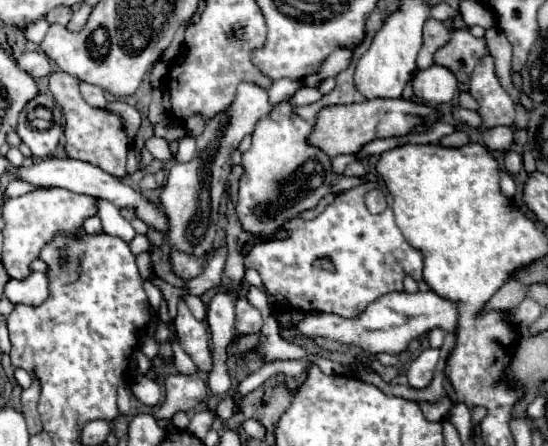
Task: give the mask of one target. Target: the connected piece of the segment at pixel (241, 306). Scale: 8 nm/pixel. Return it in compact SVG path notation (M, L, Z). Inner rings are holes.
M237 297L235 299L236 307L236 329L240 333L258 333L262 327L262 315L258 309L254 309L248 300Z

